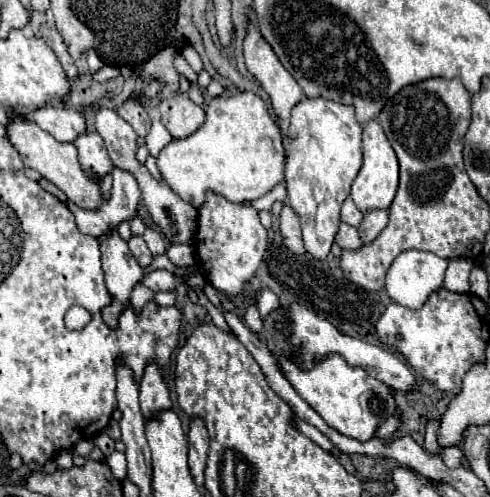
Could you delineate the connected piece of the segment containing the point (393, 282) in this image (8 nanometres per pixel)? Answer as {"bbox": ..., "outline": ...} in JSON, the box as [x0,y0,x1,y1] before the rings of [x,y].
{"bbox":[386,251,448,309],"outline":[[[404,251],[396,257],[386,275],[386,291],[394,303],[400,303],[408,309],[420,309],[428,301],[428,295],[432,295],[432,291],[440,291],[440,287],[444,287],[446,267],[448,261],[430,251]]]}

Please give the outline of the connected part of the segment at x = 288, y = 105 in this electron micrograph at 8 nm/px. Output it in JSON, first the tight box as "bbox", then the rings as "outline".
{"bbox":[244,21,304,123],"outline":[[[248,21],[246,27],[246,37],[244,37],[244,59],[246,59],[246,67],[248,71],[258,79],[258,83],[266,89],[266,93],[272,99],[272,109],[276,111],[276,117],[286,123],[290,119],[292,107],[296,107],[296,103],[300,103],[300,99],[304,97],[300,85],[296,83],[296,79],[282,67],[280,59],[276,57],[276,53],[272,51],[272,47],[268,47],[266,39],[260,35],[260,29],[256,27],[256,23]]]}

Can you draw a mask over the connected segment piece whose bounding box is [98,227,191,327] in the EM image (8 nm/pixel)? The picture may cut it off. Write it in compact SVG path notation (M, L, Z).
M112 227L112 229L108 229L104 235L100 235L98 245L100 245L100 253L102 253L102 269L104 269L104 275L106 275L106 287L108 287L110 295L112 295L112 299L114 299L112 305L106 307L104 313L102 313L102 315L104 315L104 321L106 321L110 327L116 325L118 313L128 305L128 301L130 301L130 293L132 293L132 287L134 287L134 285L136 285L136 283L138 283L138 281L140 281L140 279L146 274L157 269L166 269L180 277L190 273L191 268L176 267L171 263L166 254L155 257L148 267L140 267L140 265L136 263L136 259L132 257L132 253L130 253L130 249L128 249L128 243L118 235L116 227Z

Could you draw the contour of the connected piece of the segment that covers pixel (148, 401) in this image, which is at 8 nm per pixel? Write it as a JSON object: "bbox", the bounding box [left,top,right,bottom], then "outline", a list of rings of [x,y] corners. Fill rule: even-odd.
{"bbox":[140,365,172,419],"outline":[[[148,365],[140,381],[140,407],[142,407],[144,419],[152,419],[160,411],[166,411],[172,407],[170,389],[156,365]]]}

